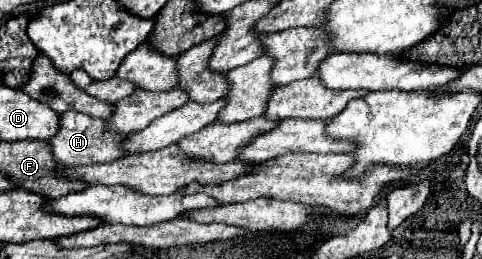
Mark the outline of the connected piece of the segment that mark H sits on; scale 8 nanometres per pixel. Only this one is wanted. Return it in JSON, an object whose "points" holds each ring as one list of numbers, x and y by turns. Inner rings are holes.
{"points":[[64,112,60,114,60,126,58,132,48,140,52,156,58,164,64,166,82,166,82,164,92,164,92,162,112,162,124,152,120,150,120,142,124,140,124,134,108,132,106,124,102,118,92,118,80,112]]}

